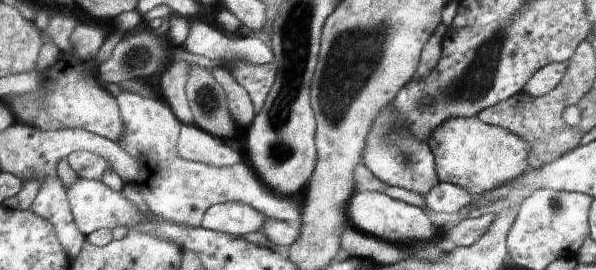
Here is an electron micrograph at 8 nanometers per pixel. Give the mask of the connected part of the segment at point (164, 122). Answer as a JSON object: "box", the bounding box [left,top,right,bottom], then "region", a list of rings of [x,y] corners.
{"box":[116,91,302,229],"region":[[[130,91],[122,92],[116,98],[118,99],[119,111],[123,122],[123,133],[117,142],[129,155],[132,155],[137,160],[137,165],[144,167],[145,170],[145,175],[141,182],[126,182],[126,184],[133,186],[137,191],[141,190],[147,208],[154,214],[176,224],[200,227],[202,226],[204,214],[212,205],[236,201],[255,207],[266,218],[270,217],[271,219],[285,222],[297,229],[302,225],[301,198],[300,202],[296,204],[290,198],[284,198],[276,191],[272,191],[268,185],[260,180],[255,170],[243,161],[240,160],[229,167],[215,167],[210,166],[208,163],[183,159],[177,151],[178,133],[183,124],[174,116],[168,105],[163,105],[158,99],[145,97]]]}

